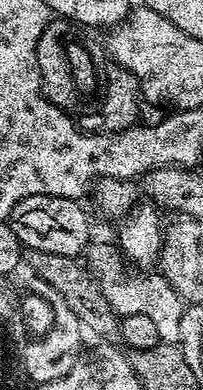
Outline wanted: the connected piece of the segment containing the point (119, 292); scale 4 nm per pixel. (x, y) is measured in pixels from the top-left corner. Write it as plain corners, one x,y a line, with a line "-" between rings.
91,244
84,254
85,260
88,262
89,272
95,278
100,279
102,293
108,299
108,303
122,317
137,313
148,315
148,319
152,319
152,323
156,323
163,343
181,342
183,297
166,282
166,278
162,276
161,272
150,271
154,273
148,274
147,277
133,277
129,273
131,270
121,252
113,244
110,245

